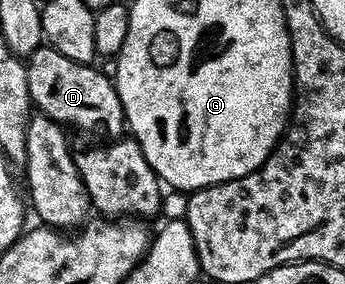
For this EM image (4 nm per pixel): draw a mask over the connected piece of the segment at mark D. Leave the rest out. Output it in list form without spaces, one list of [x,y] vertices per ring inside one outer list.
[[[39,46],[35,52],[30,53],[25,65],[30,103],[41,115],[52,118],[67,129],[79,128],[80,131],[87,132],[90,136],[98,136],[94,138],[101,138],[106,142],[119,139],[127,131],[124,106],[120,102],[120,94],[114,81],[107,73],[105,76],[100,69],[94,68],[93,63],[81,64],[72,58],[64,58],[64,54],[60,54],[55,48]]]

